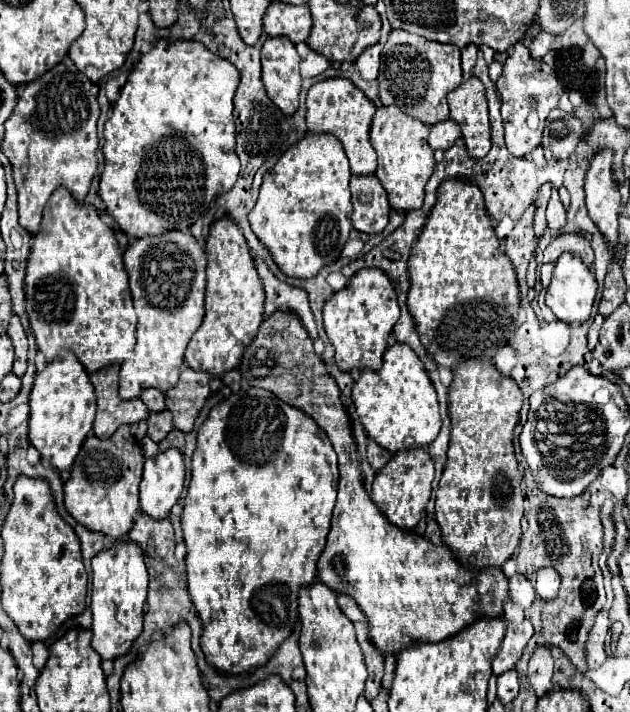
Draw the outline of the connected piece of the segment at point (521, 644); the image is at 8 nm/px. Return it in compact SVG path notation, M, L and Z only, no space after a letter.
M526 619L520 623L510 623L508 633L502 639L500 651L492 661L494 675L502 675L504 671L510 671L516 667L516 661L522 657L522 651L532 635L534 635L534 629Z

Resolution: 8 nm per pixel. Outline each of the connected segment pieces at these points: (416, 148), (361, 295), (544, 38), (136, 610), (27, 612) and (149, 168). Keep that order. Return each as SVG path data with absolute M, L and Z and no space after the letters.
M380 107L372 119L370 143L378 153L376 177L388 193L388 203L396 211L412 211L422 207L424 187L434 171L434 151L428 145L430 127L418 119L412 119L398 107Z
M378 269L358 271L350 283L332 295L324 305L324 329L330 343L336 349L336 365L340 371L352 369L372 369L382 367L382 355L388 347L388 335L396 325L400 315L394 283Z
M540 31L532 41L530 41L530 45L528 45L528 49L530 49L530 53L536 57L536 59L542 59L548 51L550 51L550 43L554 41L554 35L550 35L550 33L546 33L546 31Z
M124 541L102 551L92 559L92 647L106 661L122 657L130 651L136 637L142 633L142 615L148 589L148 571L144 553L134 543Z
M20 477L14 485L14 503L8 511L8 517L2 527L4 539L4 557L2 557L2 609L16 623L18 631L26 641L46 641L58 631L58 627L74 617L84 613L86 599L86 569L82 565L80 543L70 525L62 521L54 507L50 487L44 479Z
M160 39L154 43L154 47L146 55L142 55L136 69L128 75L128 81L122 87L120 99L114 103L112 115L110 115L106 129L104 129L102 153L104 153L106 161L104 161L104 171L100 175L100 189L98 189L100 199L108 207L108 215L120 225L120 229L126 235L140 239L146 235L162 235L166 231L188 231L192 227L192 223L208 211L212 199L216 199L218 195L226 193L226 191L230 191L230 187L234 187L234 183L238 179L238 171L240 171L240 161L234 153L236 131L234 131L234 117L232 117L232 99L234 99L236 87L238 87L238 69L230 61L210 53L198 41L166 41L166 39Z

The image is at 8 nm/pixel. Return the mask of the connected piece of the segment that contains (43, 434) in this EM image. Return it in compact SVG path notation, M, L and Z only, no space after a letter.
M62 351L58 359L46 365L42 373L36 375L30 393L30 443L40 451L58 471L72 471L74 459L86 441L96 413L96 395L88 379L86 369L76 359L72 351Z

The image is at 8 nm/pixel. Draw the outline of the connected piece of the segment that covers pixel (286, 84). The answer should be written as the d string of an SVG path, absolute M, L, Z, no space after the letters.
M266 39L262 47L262 83L266 95L284 115L296 113L300 93L300 55L290 39Z

